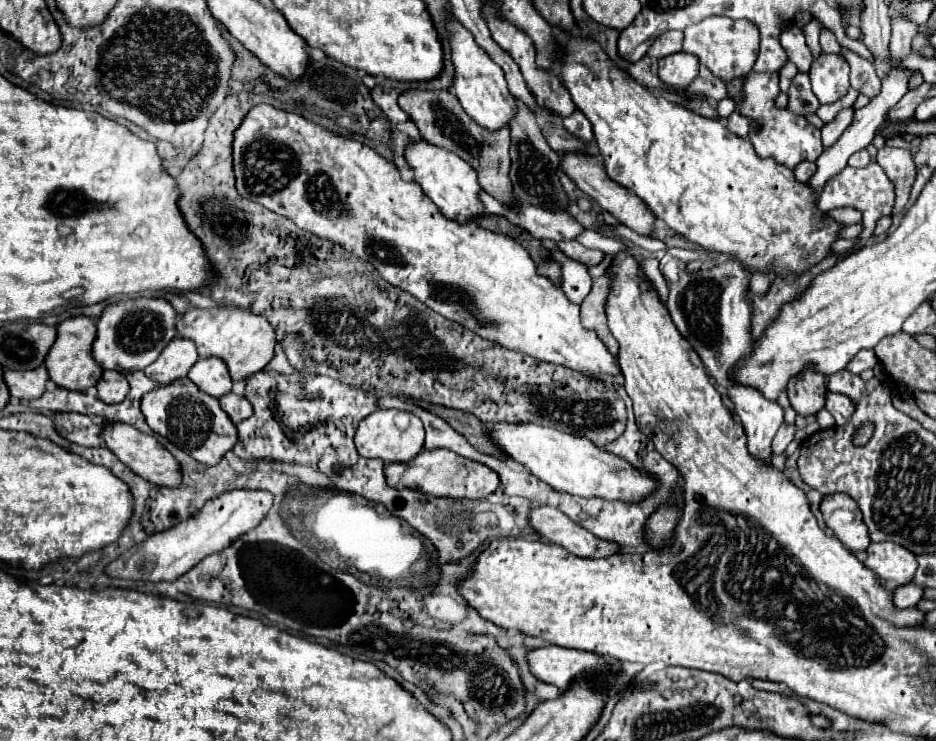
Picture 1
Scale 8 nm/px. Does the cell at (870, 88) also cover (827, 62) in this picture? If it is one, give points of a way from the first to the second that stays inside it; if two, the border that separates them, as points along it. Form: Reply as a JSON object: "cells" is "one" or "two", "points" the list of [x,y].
{"cells":"two","points":[[841,54],[843,54],[844,59],[846,59],[847,64],[850,65],[849,78],[851,86]]}

